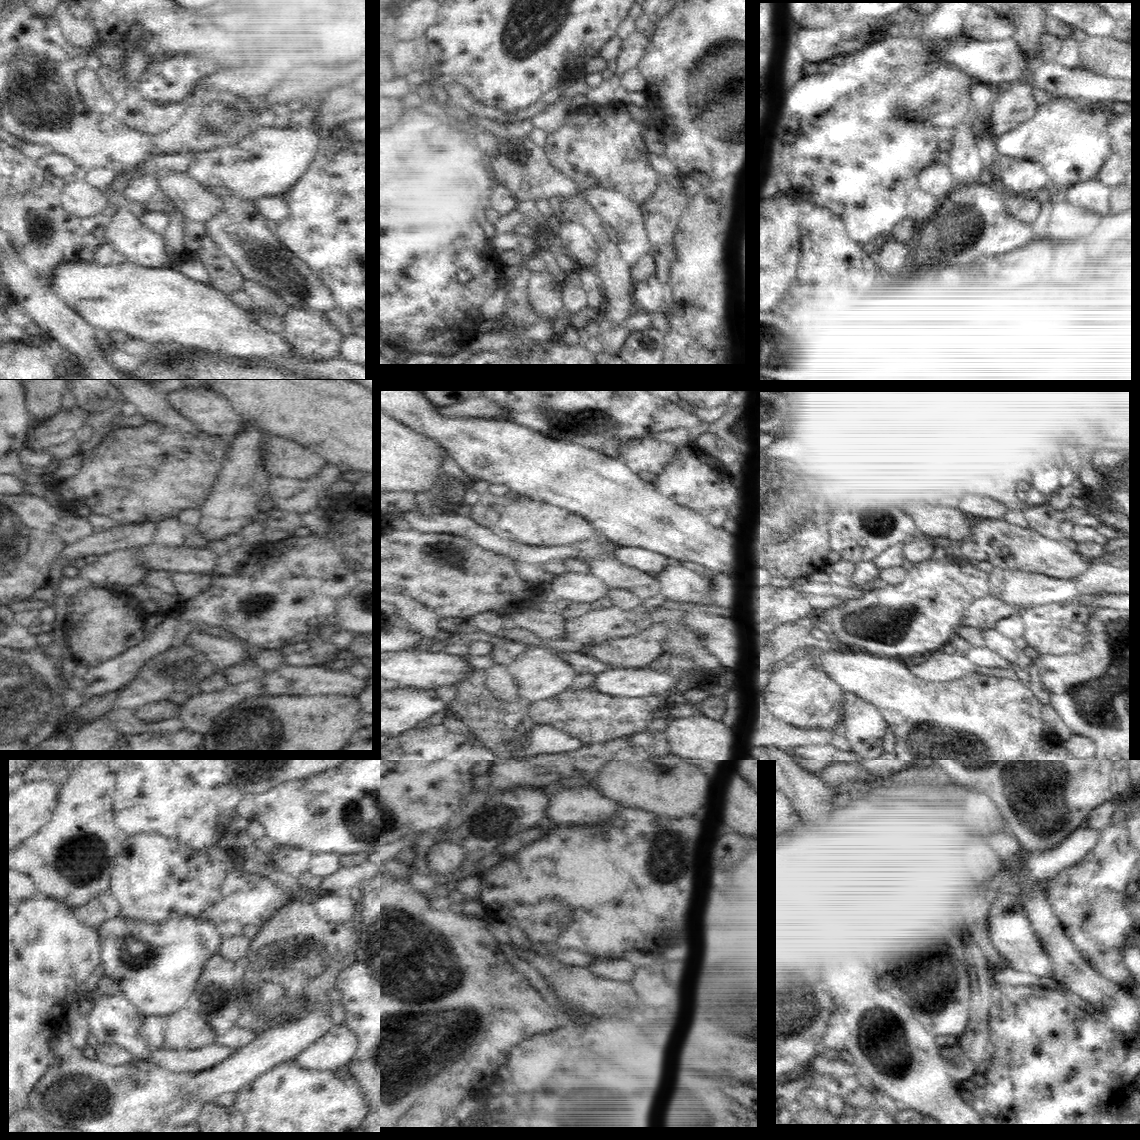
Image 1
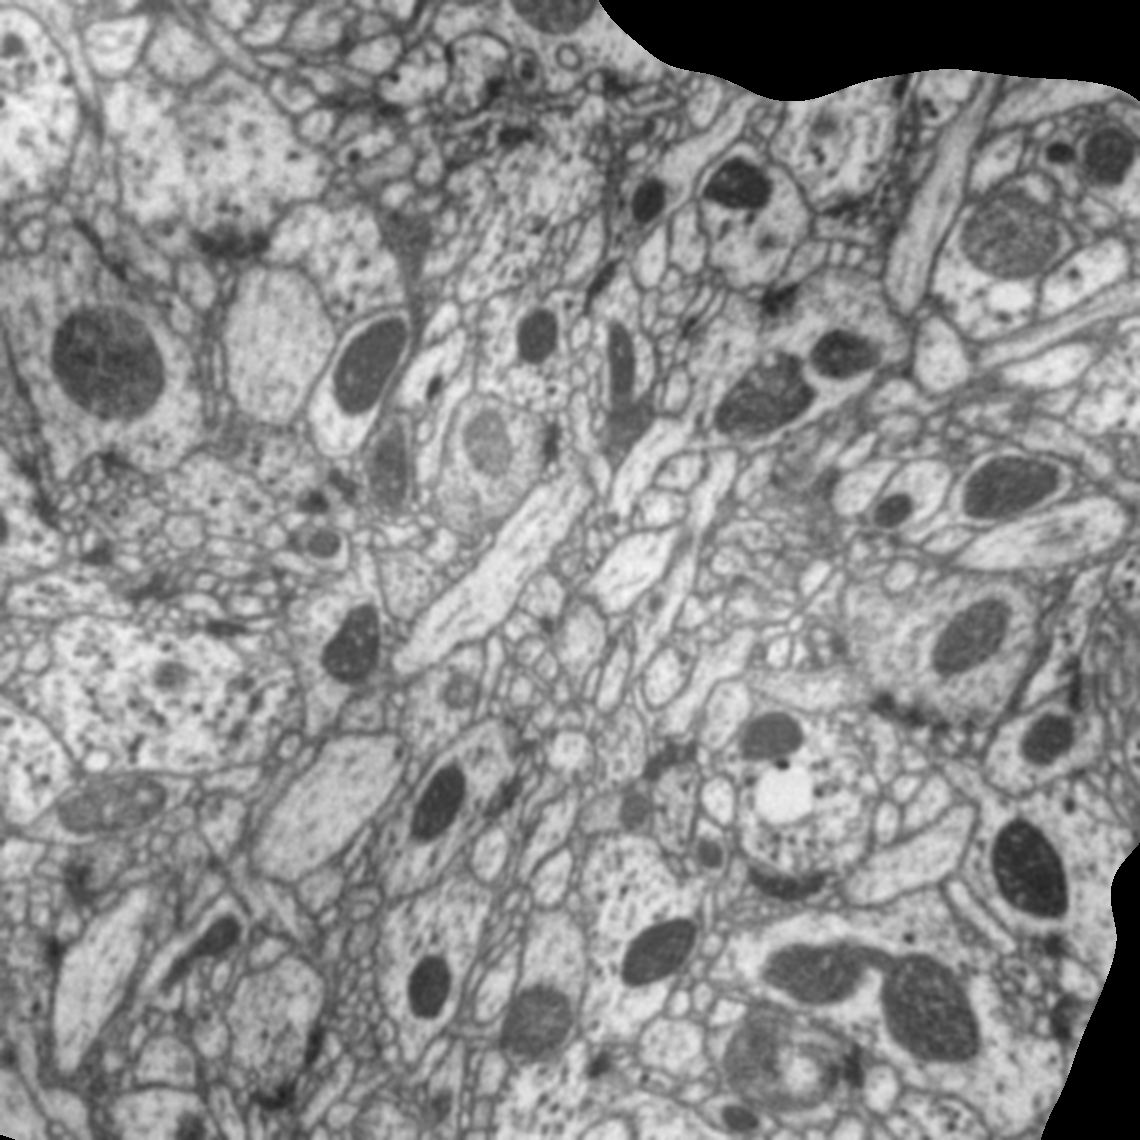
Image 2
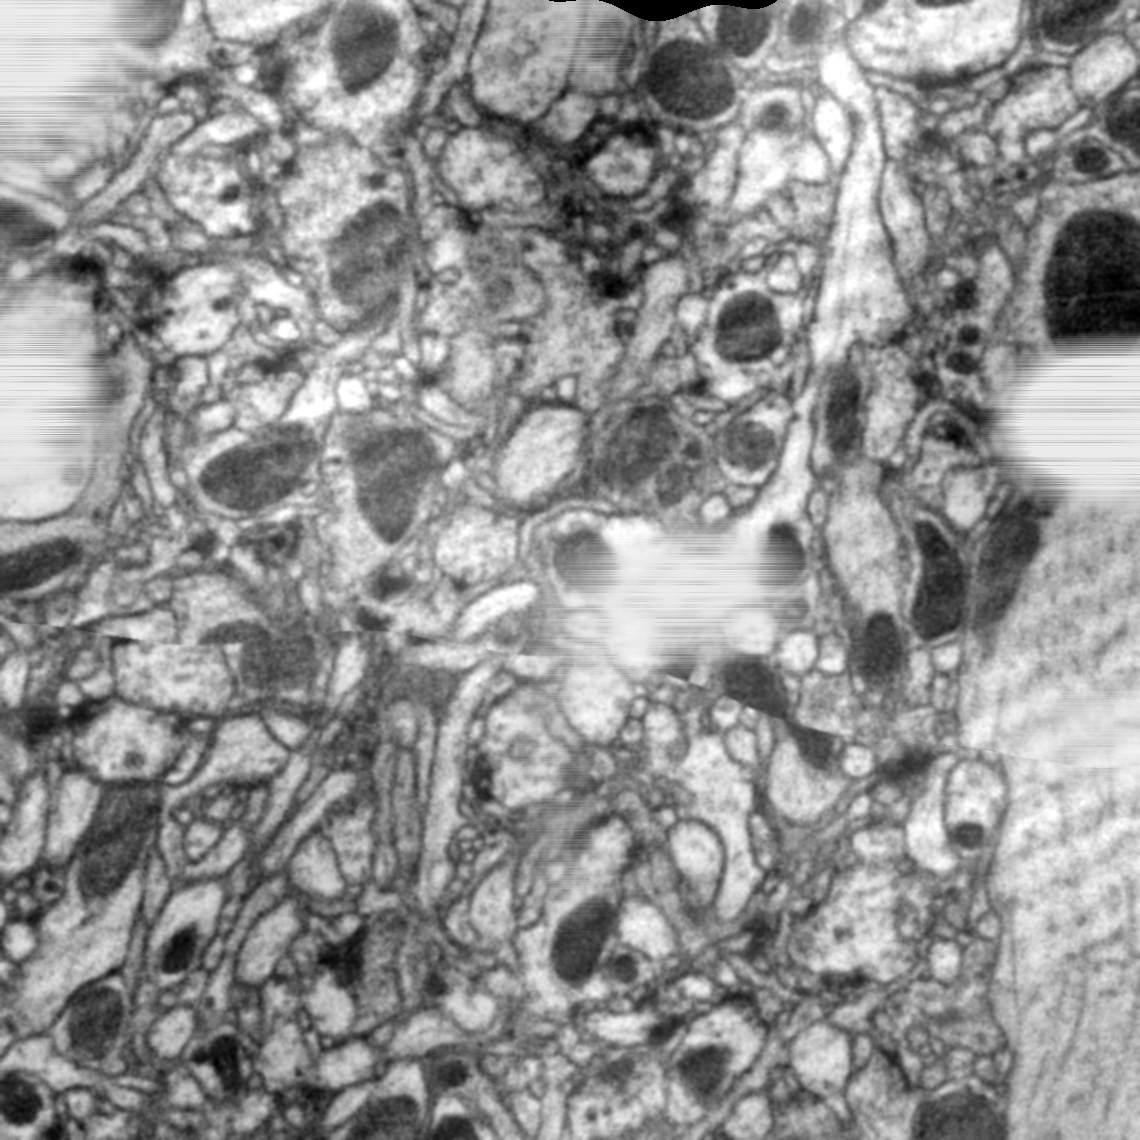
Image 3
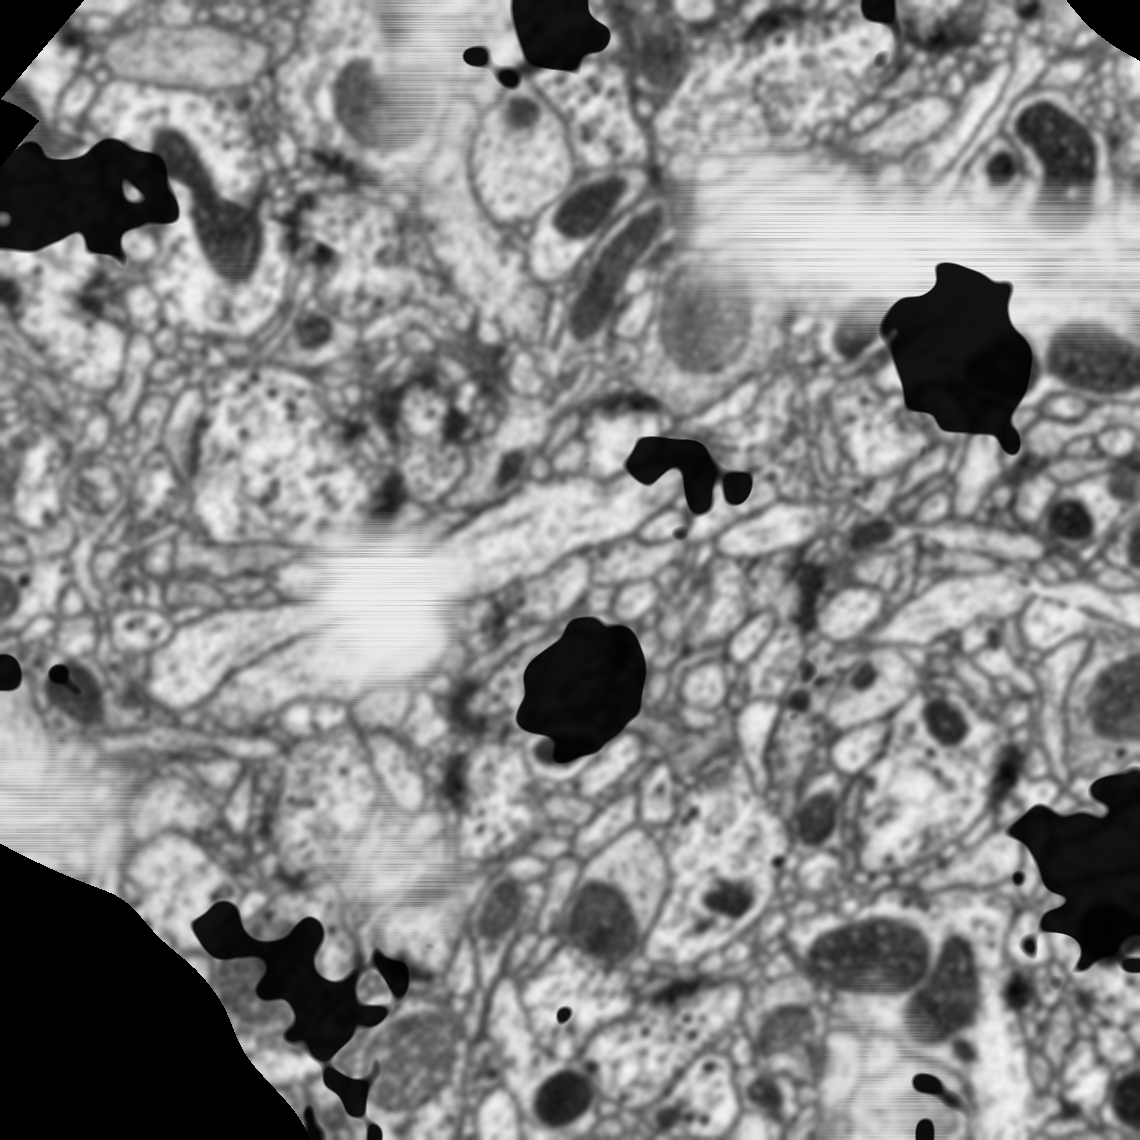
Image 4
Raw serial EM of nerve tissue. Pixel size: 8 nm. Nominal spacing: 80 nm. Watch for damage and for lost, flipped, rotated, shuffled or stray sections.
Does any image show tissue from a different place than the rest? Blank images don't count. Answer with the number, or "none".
3

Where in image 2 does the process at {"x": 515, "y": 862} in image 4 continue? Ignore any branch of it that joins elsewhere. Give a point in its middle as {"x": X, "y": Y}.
{"x": 434, "y": 1053}

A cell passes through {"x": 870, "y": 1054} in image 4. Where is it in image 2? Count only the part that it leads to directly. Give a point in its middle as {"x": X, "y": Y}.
{"x": 880, "y": 1084}

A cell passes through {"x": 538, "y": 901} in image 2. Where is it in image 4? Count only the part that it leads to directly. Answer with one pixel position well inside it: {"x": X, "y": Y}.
{"x": 658, "y": 806}

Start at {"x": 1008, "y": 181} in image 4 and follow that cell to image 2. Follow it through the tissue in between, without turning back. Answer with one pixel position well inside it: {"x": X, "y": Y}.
{"x": 688, "y": 246}

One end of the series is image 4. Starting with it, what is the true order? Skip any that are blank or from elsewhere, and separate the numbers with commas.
4, 1, 2

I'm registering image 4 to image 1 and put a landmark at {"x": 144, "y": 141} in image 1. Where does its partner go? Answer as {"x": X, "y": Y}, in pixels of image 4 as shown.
{"x": 71, "y": 554}

